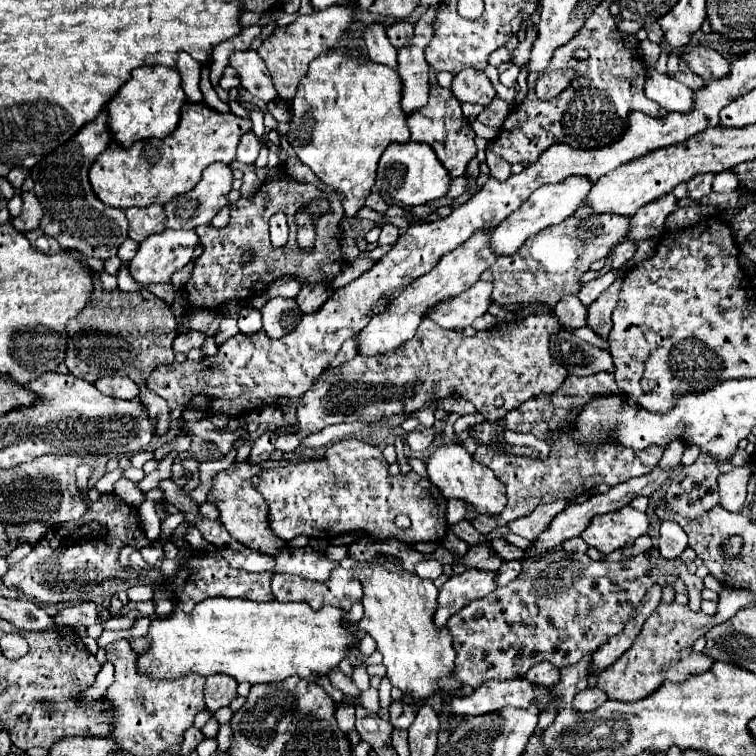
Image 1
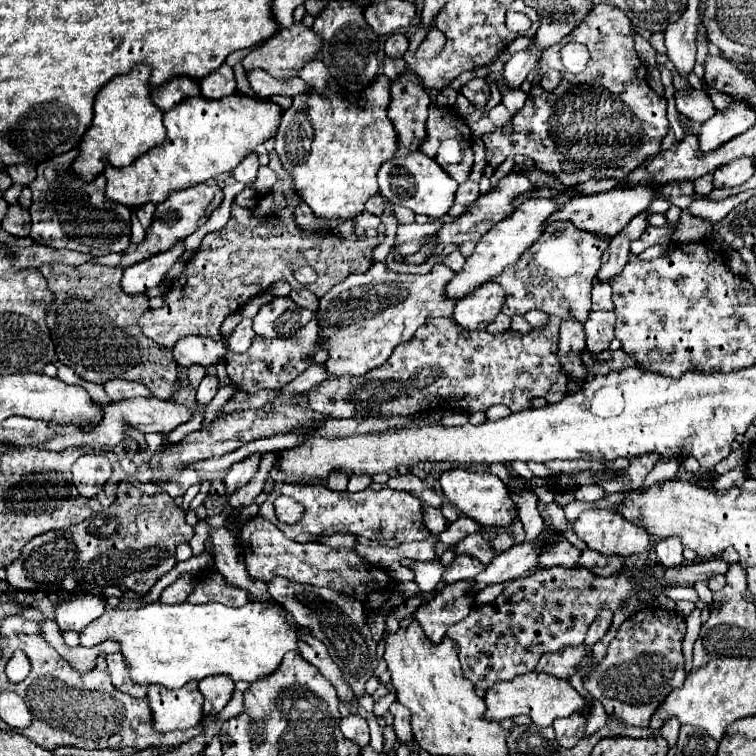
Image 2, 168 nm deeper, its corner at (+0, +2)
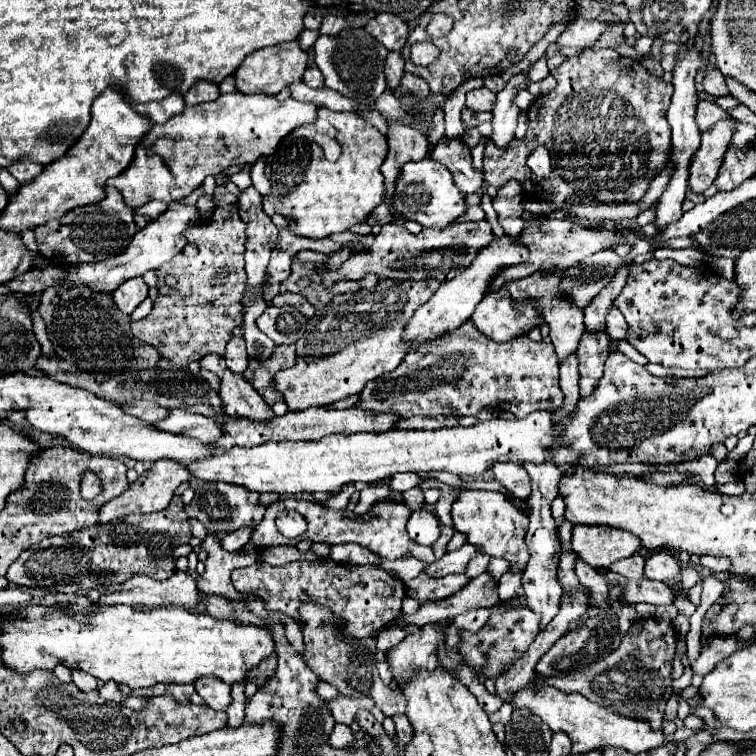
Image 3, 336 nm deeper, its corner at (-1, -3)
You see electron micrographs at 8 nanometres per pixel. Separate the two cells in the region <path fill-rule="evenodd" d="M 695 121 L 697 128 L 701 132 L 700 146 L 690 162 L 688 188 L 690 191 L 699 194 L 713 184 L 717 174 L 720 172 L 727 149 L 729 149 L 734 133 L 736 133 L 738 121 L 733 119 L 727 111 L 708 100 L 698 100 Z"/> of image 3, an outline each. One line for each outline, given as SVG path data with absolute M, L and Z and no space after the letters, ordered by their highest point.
M698 100L698 105L696 105L695 121L697 128L700 132L708 130L710 126L714 126L717 122L722 119L728 119L729 114L727 111L718 107L711 101Z
M729 116L728 119L710 126L700 135L699 149L694 153L690 162L688 188L697 194L703 193L722 168L725 154L731 145L738 121Z

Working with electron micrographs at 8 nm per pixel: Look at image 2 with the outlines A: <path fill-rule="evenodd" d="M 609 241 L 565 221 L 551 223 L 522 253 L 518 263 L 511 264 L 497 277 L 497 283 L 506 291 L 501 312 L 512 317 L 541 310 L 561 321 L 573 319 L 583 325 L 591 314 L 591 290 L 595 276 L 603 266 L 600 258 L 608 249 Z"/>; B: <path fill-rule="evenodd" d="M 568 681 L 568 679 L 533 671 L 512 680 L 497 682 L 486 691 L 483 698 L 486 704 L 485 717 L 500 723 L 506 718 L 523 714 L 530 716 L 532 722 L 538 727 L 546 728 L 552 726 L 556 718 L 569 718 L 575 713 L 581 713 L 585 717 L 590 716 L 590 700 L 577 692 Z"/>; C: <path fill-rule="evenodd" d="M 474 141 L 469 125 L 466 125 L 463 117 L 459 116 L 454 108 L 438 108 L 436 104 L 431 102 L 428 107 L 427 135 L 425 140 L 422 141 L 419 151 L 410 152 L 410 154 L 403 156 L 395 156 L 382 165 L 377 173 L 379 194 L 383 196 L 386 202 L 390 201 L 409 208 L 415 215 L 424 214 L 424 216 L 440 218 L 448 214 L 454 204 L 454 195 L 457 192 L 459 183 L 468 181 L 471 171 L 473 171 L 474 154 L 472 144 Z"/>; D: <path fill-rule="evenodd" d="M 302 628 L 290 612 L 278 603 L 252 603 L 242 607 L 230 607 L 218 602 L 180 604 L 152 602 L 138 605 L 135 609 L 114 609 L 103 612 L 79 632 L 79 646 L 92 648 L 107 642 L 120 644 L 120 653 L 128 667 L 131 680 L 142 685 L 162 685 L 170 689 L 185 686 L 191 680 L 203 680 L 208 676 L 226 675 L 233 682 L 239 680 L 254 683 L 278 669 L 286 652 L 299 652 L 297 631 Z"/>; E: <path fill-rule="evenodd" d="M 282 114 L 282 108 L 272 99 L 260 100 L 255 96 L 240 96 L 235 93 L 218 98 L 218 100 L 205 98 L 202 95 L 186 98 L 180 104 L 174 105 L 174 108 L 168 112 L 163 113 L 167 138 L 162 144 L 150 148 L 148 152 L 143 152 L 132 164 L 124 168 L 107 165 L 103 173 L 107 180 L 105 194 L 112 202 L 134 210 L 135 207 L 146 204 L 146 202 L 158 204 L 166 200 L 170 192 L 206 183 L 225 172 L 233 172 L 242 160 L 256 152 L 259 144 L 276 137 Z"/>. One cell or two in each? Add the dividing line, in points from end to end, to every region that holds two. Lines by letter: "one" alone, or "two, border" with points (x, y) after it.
A: one
B: one
C: two, border (419, 151), (423, 151), (432, 158), (458, 183)
D: one
E: one

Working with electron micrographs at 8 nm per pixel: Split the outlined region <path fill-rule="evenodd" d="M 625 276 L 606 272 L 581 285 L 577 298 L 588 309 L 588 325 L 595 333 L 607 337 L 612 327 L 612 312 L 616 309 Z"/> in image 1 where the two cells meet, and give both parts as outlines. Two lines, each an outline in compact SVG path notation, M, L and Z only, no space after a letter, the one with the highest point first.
M613 271L606 272L604 276L598 276L590 282L581 285L580 291L578 291L577 298L579 302L582 302L584 306L588 307L594 300L598 299L603 292L608 289L610 284L617 278L617 273Z
M617 276L598 299L588 309L588 325L595 333L607 337L612 327L612 312L616 309L625 276Z

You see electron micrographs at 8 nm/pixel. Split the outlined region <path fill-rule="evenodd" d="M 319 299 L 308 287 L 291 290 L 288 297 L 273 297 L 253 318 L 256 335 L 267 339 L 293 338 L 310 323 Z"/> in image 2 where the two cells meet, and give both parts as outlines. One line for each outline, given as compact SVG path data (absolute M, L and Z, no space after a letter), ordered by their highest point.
M308 287L291 290L288 297L298 306L306 308L312 312L316 312L319 306L319 299Z
M273 297L258 310L253 329L267 339L293 338L313 316L315 312L298 306L290 297Z

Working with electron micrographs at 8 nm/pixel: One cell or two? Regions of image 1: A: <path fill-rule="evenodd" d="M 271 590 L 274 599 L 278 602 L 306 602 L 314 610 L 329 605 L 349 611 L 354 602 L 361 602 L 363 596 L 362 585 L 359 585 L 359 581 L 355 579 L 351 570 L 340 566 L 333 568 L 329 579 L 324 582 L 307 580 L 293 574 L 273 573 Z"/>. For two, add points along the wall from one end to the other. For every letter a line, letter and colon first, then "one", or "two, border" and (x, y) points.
A: one

